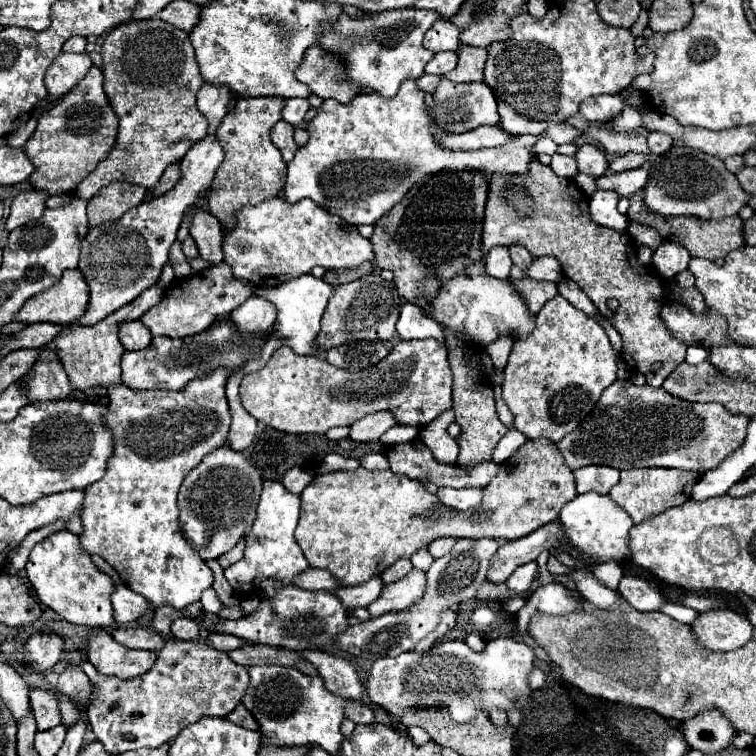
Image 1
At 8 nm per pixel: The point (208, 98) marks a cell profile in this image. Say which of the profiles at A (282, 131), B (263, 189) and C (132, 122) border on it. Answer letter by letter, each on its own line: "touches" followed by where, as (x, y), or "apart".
A: apart
B: touches (220, 122)
C: touches (199, 110)

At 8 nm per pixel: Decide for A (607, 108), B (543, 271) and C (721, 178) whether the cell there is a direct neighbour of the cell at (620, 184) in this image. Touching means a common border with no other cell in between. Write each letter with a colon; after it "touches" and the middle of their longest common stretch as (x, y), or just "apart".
A: apart
B: apart
C: touches (648, 177)

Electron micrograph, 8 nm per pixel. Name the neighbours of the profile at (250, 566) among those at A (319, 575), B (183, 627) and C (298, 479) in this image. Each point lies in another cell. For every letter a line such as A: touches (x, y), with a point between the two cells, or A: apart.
A: touches (297, 574)
B: apart
C: touches (287, 490)

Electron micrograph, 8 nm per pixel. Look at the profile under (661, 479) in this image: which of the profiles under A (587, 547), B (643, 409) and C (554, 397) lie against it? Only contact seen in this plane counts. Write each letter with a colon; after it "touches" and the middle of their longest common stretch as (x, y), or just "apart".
A: touches (622, 508)
B: touches (663, 467)
C: apart

